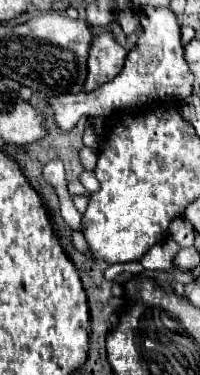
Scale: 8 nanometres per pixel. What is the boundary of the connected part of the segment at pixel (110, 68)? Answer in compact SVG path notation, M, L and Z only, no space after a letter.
M110 31L96 35L88 51L88 77L84 83L84 91L90 93L106 81L112 81L122 71L124 61L126 49L116 41Z

